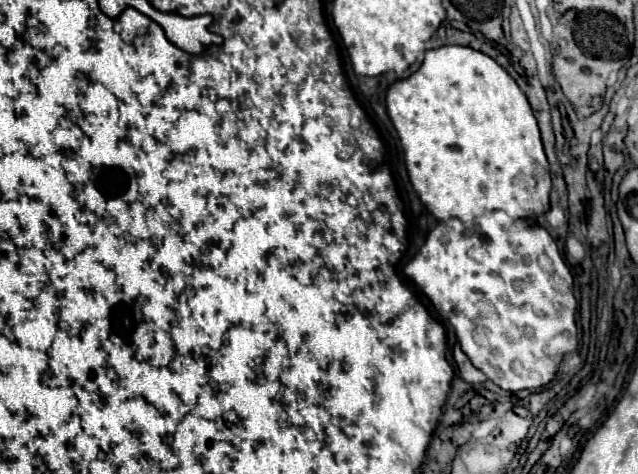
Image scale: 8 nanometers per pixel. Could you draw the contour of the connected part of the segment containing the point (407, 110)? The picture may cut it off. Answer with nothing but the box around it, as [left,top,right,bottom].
[386,44,552,222]

